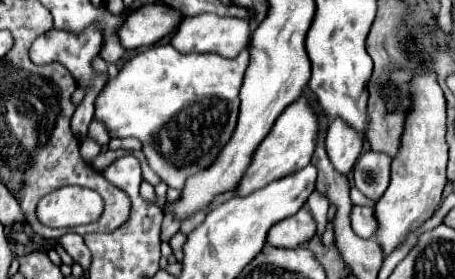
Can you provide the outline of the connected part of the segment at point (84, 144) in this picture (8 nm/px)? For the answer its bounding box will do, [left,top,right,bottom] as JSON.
[80,136,101,163]

